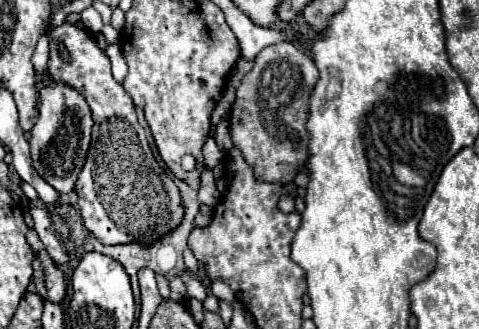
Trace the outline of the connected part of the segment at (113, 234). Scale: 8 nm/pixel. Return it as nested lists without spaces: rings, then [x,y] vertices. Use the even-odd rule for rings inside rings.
[[[70,23],[50,35],[48,71],[54,79],[70,83],[82,93],[92,109],[94,129],[86,165],[76,181],[78,207],[84,227],[104,245],[152,243],[174,229],[184,215],[182,199],[170,177],[162,171],[140,127],[134,103],[124,87],[112,77],[110,59],[98,49],[94,33]]]

